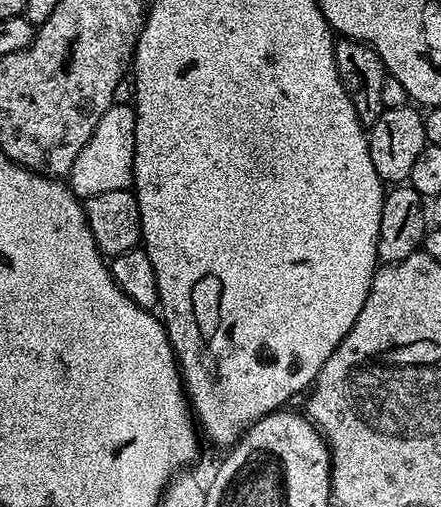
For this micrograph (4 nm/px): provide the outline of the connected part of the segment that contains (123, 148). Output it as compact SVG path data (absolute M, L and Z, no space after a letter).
M121 102L112 103L98 121L89 143L78 153L73 168L67 175L68 185L75 196L85 200L104 192L128 190L134 183L132 160L135 155L136 114L134 107Z

